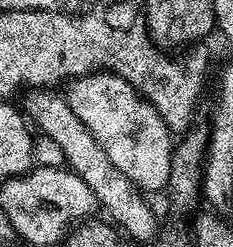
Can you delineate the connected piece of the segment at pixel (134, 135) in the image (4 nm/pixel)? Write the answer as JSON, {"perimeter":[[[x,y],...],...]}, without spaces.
{"perimeter":[[[108,72],[72,79],[67,89],[71,112],[75,112],[75,116],[79,116],[79,120],[83,120],[86,128],[97,137],[111,164],[115,164],[123,176],[130,178],[138,190],[164,191],[171,176],[175,138],[153,105],[142,98],[141,93],[127,80]]]}

